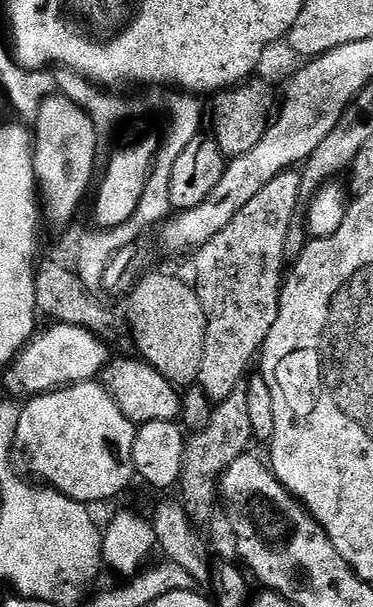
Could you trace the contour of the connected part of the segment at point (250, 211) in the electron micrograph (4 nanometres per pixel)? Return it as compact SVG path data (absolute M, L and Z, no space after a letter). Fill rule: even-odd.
M289 169L279 173L270 183L248 201L232 221L213 239L201 245L195 252L194 279L192 286L206 317L206 335L197 386L205 392L213 404L225 400L236 391L247 374L250 361L255 360L264 345L270 329L274 327L280 308L280 286L286 269L285 243L289 229L294 225L294 211L301 202L301 177L299 172Z

